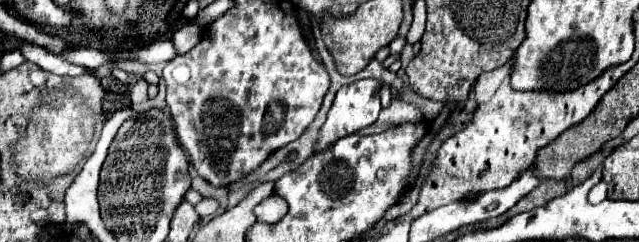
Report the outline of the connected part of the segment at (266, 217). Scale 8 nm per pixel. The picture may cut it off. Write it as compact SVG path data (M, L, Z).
M274 193L254 209L254 215L262 223L276 223L278 219L282 219L282 215L286 215L286 211L288 211L286 201Z

